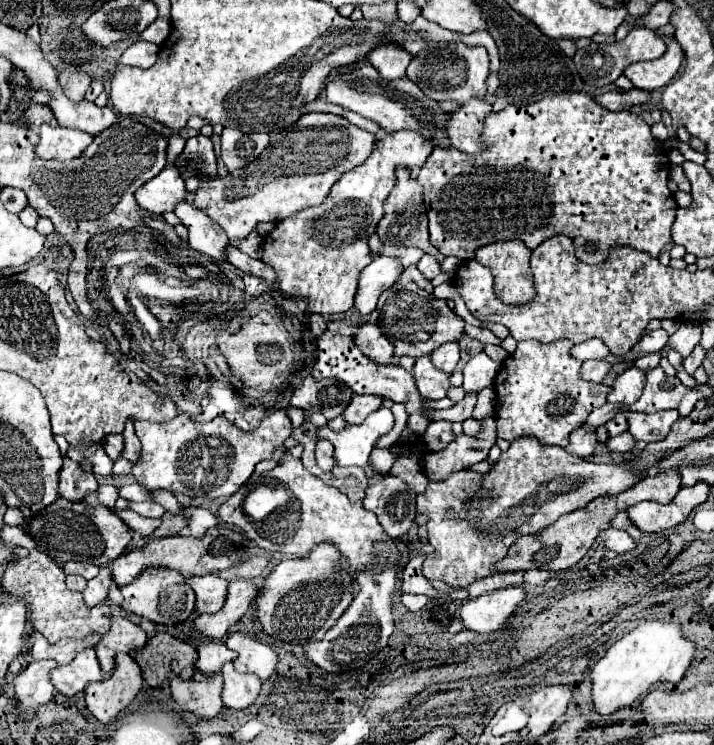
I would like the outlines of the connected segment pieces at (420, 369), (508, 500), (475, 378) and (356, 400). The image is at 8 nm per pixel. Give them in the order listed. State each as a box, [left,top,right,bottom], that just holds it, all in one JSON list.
[[414,357,450,399],[418,437,642,587],[462,353,498,393],[342,395,382,425]]

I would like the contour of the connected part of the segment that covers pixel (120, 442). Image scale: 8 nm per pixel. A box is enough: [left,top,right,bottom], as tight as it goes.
[102,433,124,461]

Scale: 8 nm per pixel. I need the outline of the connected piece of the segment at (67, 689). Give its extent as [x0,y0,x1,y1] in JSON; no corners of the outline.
[50,649,104,697]

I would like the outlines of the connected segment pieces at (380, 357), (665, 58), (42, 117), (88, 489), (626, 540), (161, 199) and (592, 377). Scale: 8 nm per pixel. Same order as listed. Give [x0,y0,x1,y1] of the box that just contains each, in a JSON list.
[[354,323,394,365],[624,37,684,91],[22,103,58,127],[60,457,98,501],[604,529,636,553],[136,167,188,215],[580,359,610,383]]

